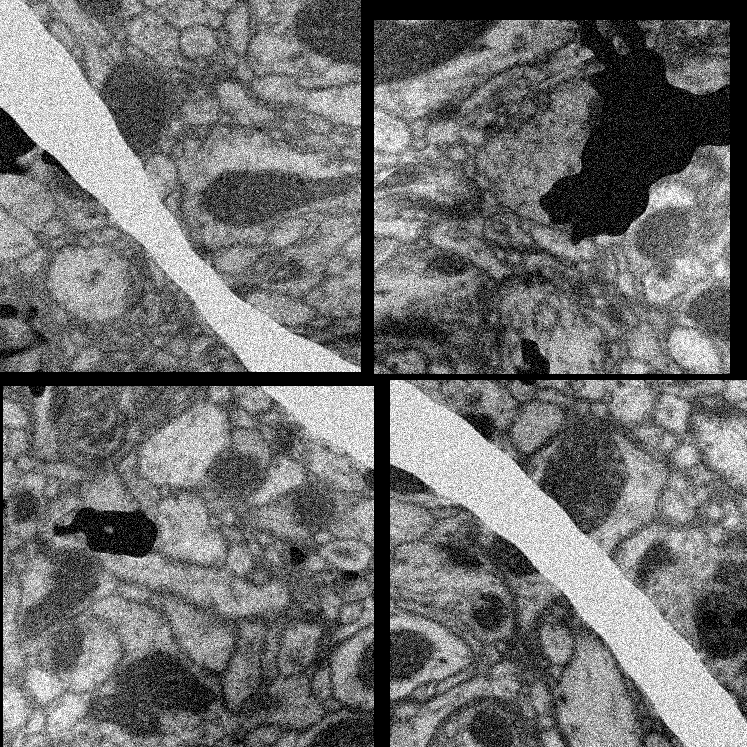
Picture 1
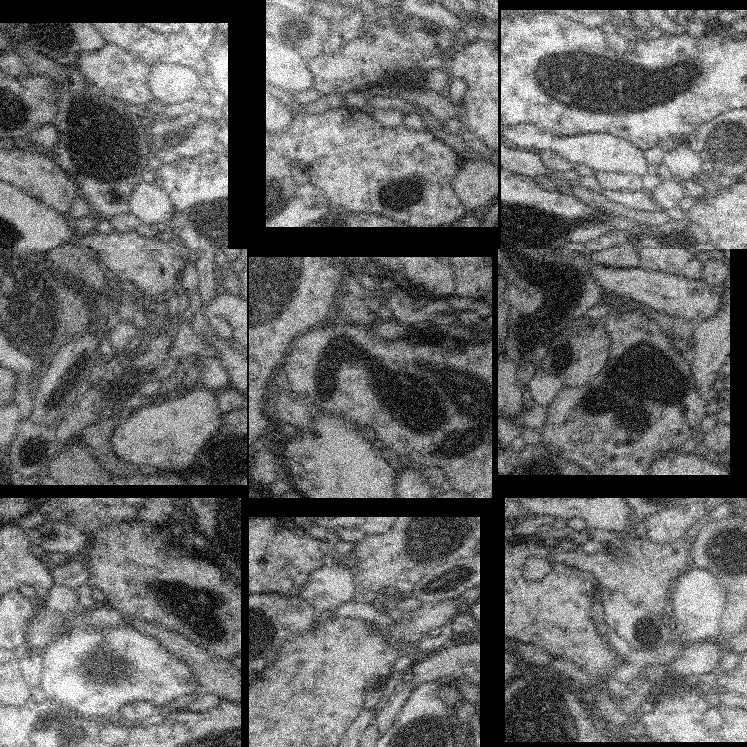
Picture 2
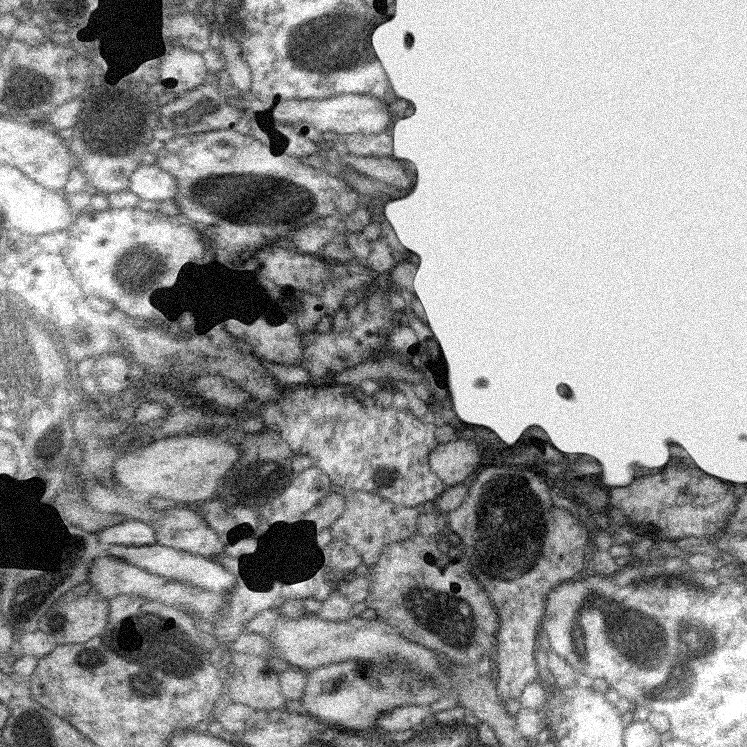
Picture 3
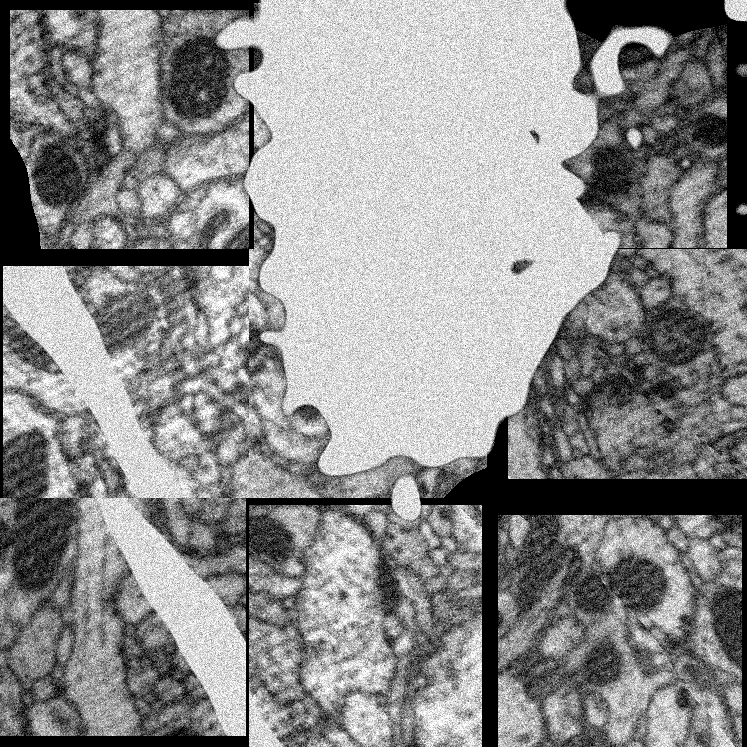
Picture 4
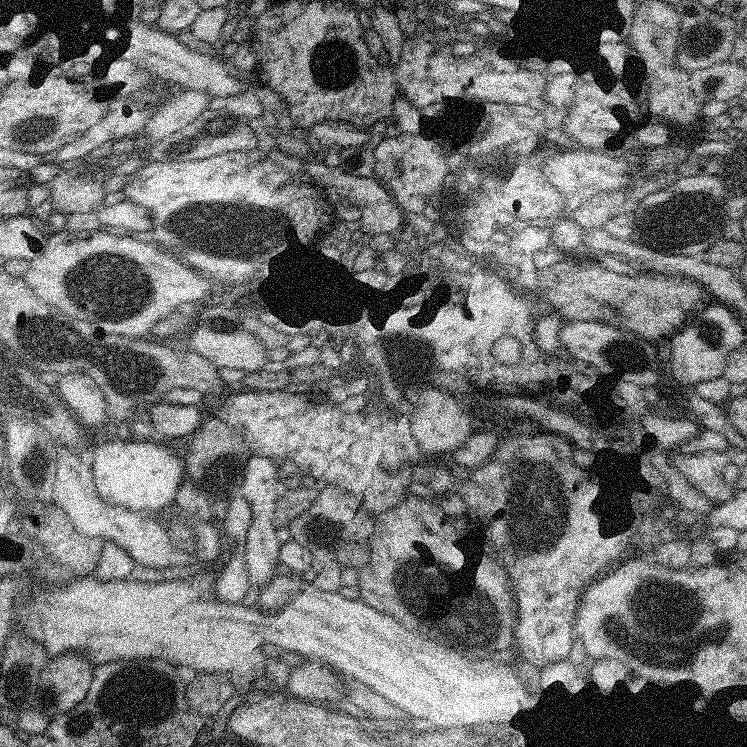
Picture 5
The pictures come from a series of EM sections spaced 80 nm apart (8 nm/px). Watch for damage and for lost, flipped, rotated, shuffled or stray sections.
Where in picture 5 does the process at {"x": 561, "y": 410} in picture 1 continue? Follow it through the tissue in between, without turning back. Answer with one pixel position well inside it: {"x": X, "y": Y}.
{"x": 437, "y": 419}

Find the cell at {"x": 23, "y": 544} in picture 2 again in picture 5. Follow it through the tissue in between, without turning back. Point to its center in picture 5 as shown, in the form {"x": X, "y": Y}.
{"x": 261, "y": 485}

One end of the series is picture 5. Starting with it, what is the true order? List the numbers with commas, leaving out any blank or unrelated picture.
5, 4, 3, 2, 1

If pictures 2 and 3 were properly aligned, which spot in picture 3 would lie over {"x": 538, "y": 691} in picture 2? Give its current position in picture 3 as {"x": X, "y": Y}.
{"x": 507, "y": 477}

